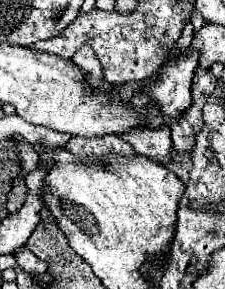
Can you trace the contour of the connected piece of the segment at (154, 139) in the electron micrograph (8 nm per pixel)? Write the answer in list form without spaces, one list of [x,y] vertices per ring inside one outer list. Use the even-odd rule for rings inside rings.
[[[134,128],[134,132],[126,132],[122,136],[138,154],[144,154],[156,162],[170,160],[172,140],[170,128]]]

